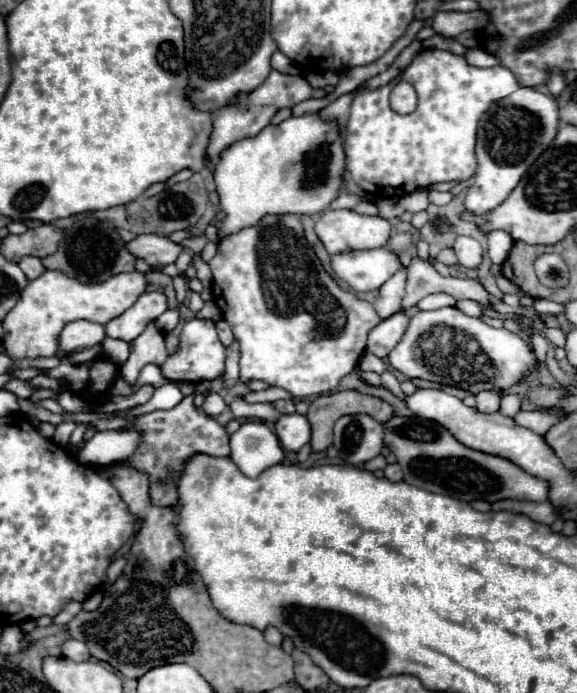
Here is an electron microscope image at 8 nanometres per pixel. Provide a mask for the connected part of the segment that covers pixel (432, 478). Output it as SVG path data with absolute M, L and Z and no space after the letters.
M390 417L386 423L382 423L382 427L384 445L394 453L398 465L402 467L404 481L414 487L450 495L462 501L482 499L494 503L500 499L516 499L540 503L548 499L548 483L528 475L508 459L464 447L436 421L422 417Z

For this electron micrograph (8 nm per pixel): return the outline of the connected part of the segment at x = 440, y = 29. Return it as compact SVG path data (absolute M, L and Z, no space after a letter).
M478 9L472 13L456 13L456 11L440 11L432 19L434 33L442 37L458 37L464 31L478 31L488 21L488 15Z

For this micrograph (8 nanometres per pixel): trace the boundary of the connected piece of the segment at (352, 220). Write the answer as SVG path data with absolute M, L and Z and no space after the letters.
M328 209L316 221L316 235L330 255L352 249L380 249L390 239L390 223L380 217L358 215L350 209Z

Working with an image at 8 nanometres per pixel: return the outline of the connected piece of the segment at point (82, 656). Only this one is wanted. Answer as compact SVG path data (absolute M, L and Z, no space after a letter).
M68 639L64 645L62 645L62 655L72 659L72 661L88 661L90 659L90 651L84 643L76 641L76 639Z

